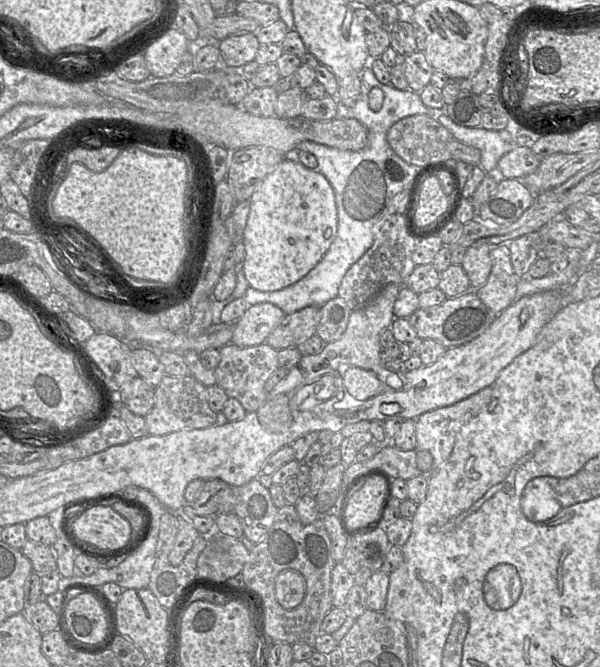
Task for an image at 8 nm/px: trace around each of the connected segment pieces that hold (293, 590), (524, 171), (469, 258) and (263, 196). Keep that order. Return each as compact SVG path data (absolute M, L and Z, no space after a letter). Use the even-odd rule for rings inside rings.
M285 569L275 579L275 597L284 609L297 607L306 594L306 581L297 570Z
M516 147L500 158L497 169L506 179L523 179L538 168L541 159L529 147Z
M473 244L466 250L461 265L470 281L471 290L484 285L489 277L492 268L490 250L487 244Z
M285 155L285 159L282 162L280 162L274 168L274 170L264 178L264 180L261 182L258 188L254 191L251 198L249 199L249 202L250 211L243 234L245 260L242 272L249 284L249 287L255 290L261 292L278 291L294 284L295 282L303 278L305 275L307 275L319 263L319 261L323 258L323 256L328 251L328 249L330 248L331 244L337 236L337 207L331 185L329 184L325 176L320 171L318 171L318 169L306 168L292 155Z

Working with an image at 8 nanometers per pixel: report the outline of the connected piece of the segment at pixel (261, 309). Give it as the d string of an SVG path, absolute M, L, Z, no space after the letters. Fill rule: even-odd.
M268 302L249 306L234 323L231 344L251 347L265 343L269 334L285 316L279 307Z

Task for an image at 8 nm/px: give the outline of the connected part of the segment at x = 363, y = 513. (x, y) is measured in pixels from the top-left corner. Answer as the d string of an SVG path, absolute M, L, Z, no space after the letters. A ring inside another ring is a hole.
M381 477L368 479L349 499L345 519L351 528L359 528L372 521L378 514L385 493Z

